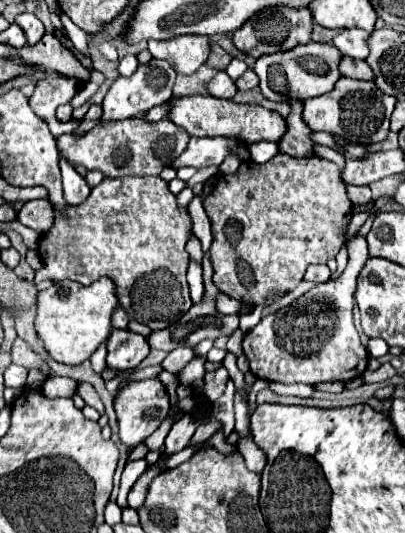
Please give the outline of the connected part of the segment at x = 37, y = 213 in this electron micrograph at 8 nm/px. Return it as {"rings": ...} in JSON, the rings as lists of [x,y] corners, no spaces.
{"rings":[[[36,199],[36,201],[24,203],[22,209],[18,211],[18,221],[38,233],[46,233],[54,221],[52,203],[46,199]]]}

